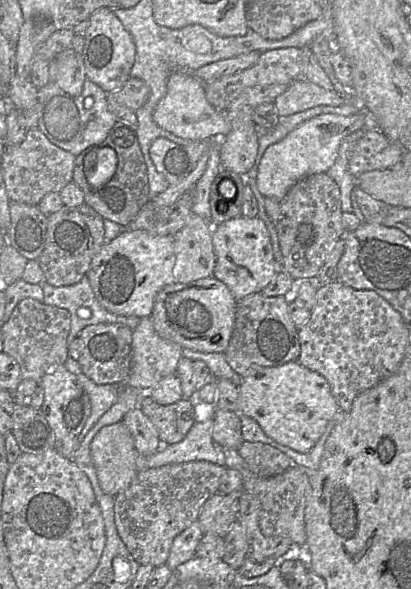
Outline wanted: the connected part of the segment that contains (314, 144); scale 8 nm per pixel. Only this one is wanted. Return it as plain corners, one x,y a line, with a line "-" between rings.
363,109
351,116
321,114
300,124
265,150
256,177
258,190
264,197
281,199
302,178
326,173
335,163
344,138
358,130
374,127
372,122
368,112

